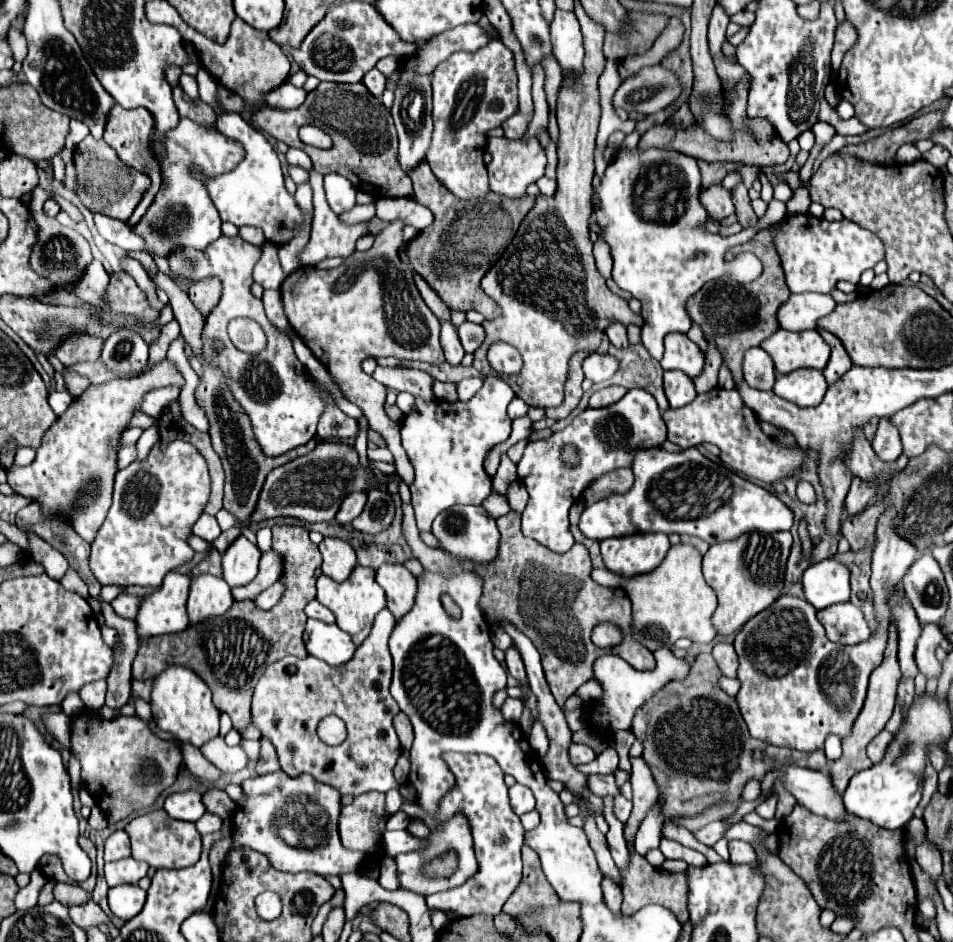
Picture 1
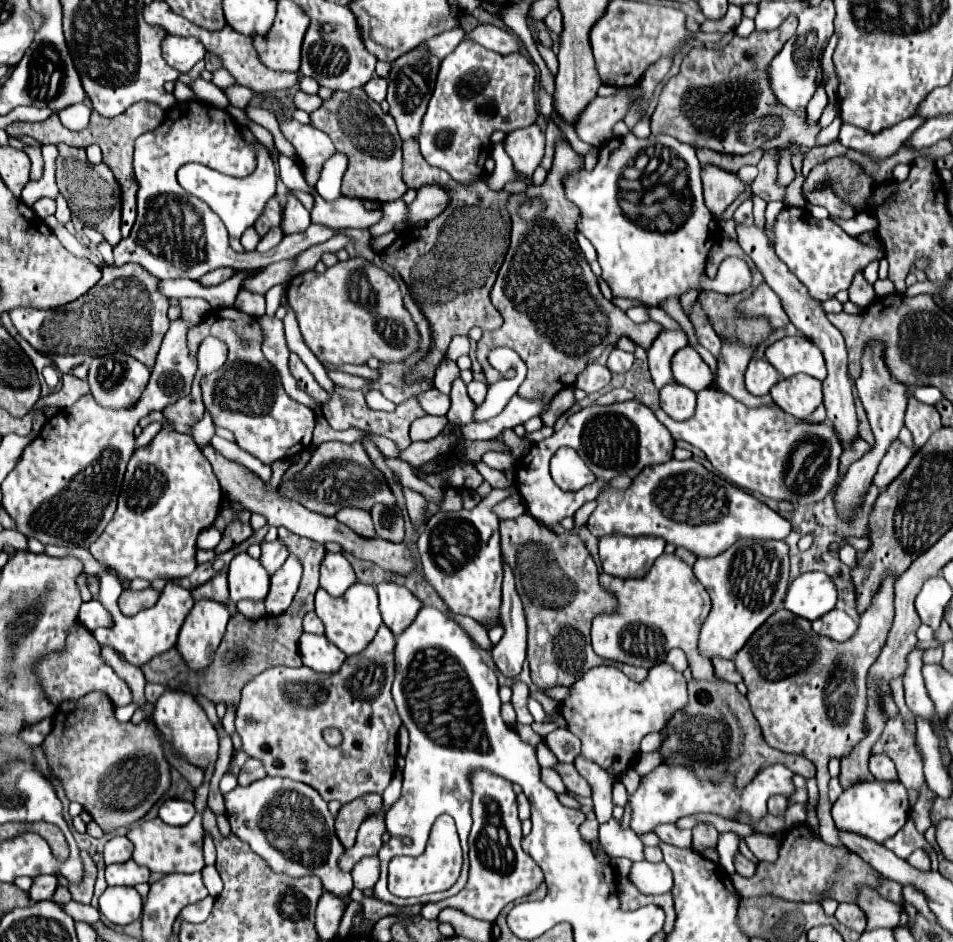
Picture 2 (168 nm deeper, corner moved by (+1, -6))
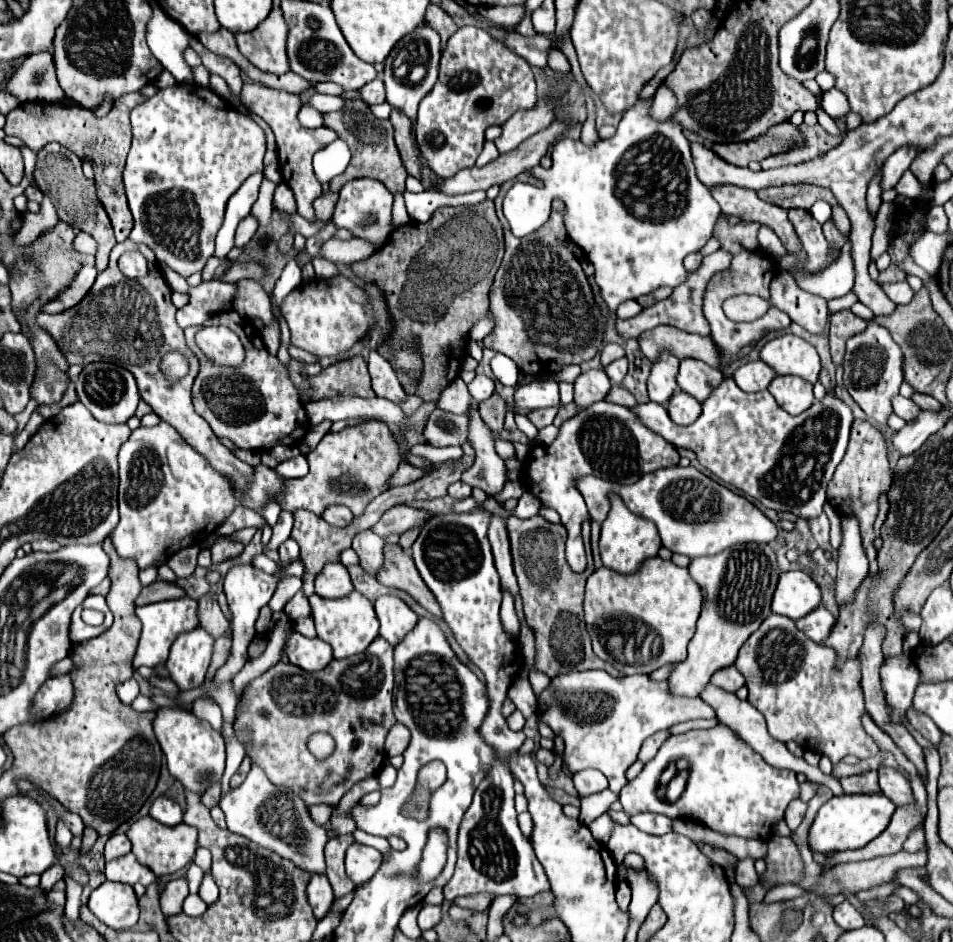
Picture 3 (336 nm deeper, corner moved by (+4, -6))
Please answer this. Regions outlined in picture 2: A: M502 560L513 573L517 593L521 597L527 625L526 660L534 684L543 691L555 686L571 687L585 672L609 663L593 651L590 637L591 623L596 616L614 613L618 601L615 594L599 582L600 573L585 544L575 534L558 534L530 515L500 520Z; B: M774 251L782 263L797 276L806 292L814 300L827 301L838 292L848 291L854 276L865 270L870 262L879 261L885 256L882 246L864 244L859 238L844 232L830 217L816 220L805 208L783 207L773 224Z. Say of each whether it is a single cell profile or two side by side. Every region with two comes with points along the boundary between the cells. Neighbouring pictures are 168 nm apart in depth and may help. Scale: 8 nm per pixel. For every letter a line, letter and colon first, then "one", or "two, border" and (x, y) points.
A: one
B: one

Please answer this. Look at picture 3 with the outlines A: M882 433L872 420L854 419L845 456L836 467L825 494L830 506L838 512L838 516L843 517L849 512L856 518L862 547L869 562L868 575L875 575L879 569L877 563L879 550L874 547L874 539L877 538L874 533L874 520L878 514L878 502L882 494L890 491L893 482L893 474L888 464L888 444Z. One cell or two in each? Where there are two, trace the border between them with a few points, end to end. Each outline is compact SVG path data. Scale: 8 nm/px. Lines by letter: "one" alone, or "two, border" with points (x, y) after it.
A: one

